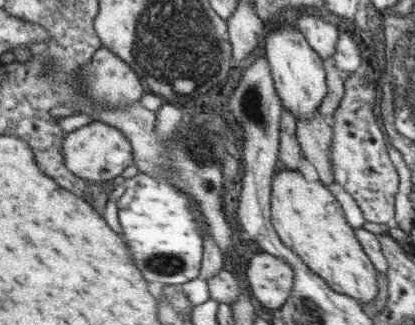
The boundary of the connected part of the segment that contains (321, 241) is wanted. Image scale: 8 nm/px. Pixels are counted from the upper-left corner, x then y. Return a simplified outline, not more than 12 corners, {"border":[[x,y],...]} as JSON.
{"border":[[282,166],[270,217],[329,287],[361,306],[377,271],[341,204]]}

